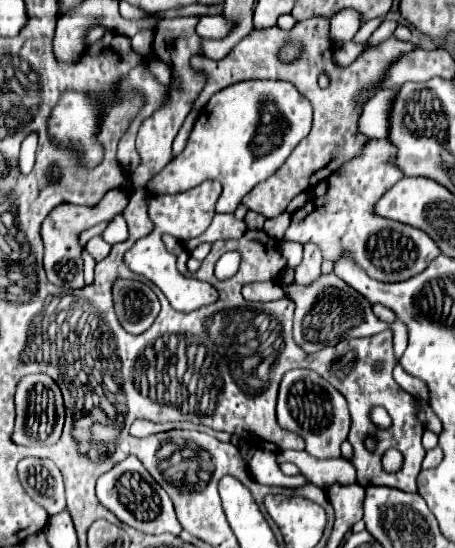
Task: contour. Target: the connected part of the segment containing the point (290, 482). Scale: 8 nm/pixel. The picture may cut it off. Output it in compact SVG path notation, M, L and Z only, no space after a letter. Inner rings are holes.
M256 449L250 463L250 473L254 475L254 479L260 485L272 485L272 487L286 487L286 489L298 489L308 485L310 481L304 475L296 475L296 477L288 477L280 471L278 463L276 463L276 455L272 451L262 451Z

